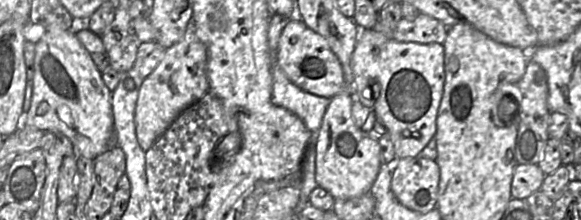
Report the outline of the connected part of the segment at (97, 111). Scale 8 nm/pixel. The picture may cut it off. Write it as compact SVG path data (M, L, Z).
M51 30L45 31L40 36L35 44L35 59L34 59L34 77L32 80L33 91L30 108L27 112L27 118L24 125L17 125L17 130L23 129L26 126L33 126L42 131L59 131L69 138L72 142L76 155L84 156L94 160L100 154L105 153L110 148L117 146L116 133L114 131L113 111L111 106L111 92L105 85L101 72L97 69L94 61L92 60L89 52L76 38L75 34L69 30Z

